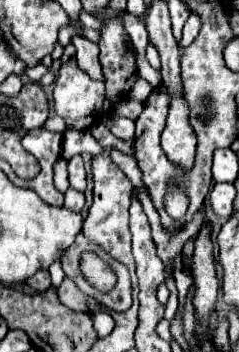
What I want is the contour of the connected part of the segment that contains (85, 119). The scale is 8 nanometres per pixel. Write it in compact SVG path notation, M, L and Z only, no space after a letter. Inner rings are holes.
M69 44L61 58L61 70L59 78L55 82L53 90L55 100L55 112L65 120L67 130L89 130L93 124L97 124L103 118L103 100L105 100L105 82L91 80L75 60L75 48Z

